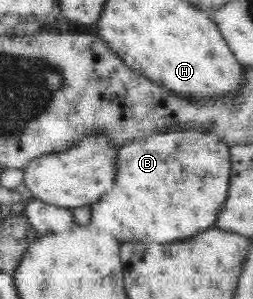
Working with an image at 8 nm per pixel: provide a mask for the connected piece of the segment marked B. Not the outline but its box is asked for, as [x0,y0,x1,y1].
[91,126,230,242]

